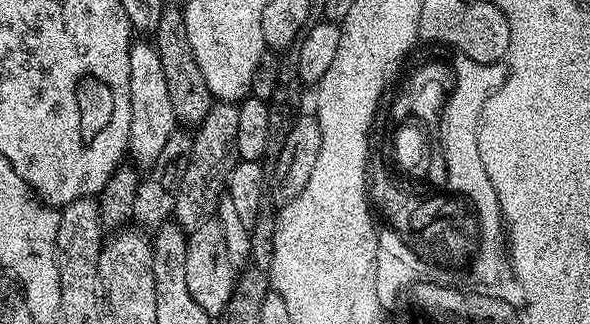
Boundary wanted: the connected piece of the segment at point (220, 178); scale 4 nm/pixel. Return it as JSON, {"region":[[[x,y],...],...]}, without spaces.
{"region":[[[214,102],[213,108],[207,117],[196,128],[193,135],[193,148],[191,149],[191,165],[185,167],[183,181],[179,181],[179,197],[175,197],[173,219],[186,233],[193,231],[206,219],[214,218],[217,203],[222,195],[226,194],[229,175],[237,166],[237,138],[239,137],[239,106],[236,103]]]}

